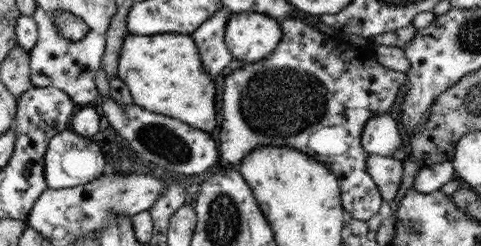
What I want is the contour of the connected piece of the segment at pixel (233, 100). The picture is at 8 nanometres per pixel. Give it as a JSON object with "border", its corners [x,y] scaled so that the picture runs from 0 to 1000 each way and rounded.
{"border":[[[628,77],[588,81],[584,93],[586,150],[578,171],[578,183],[563,207],[549,240],[530,248],[526,256],[505,256],[495,280],[478,285],[470,321],[466,321],[466,370],[462,370],[462,516],[457,516],[457,541],[453,541],[453,573],[457,573],[455,638],[462,659],[472,654],[478,663],[503,663],[503,646],[511,638],[528,602],[541,593],[574,593],[574,598],[605,598],[622,606],[624,614],[636,618],[647,630],[653,646],[661,650],[661,663],[678,671],[703,728],[703,752],[707,760],[709,817],[713,850],[721,882],[736,890],[748,890],[748,898],[765,898],[778,874],[788,866],[794,841],[796,809],[786,776],[782,744],[765,707],[761,675],[763,614],[755,610],[751,533],[757,524],[761,496],[775,476],[807,463],[811,435],[819,427],[823,394],[827,394],[827,370],[846,329],[846,305],[830,289],[815,289],[805,272],[798,272],[784,244],[784,191],[778,179],[761,183],[755,195],[736,187],[732,179],[705,167],[694,150],[684,150],[678,138],[661,122],[651,102],[636,102],[636,85]]]}

